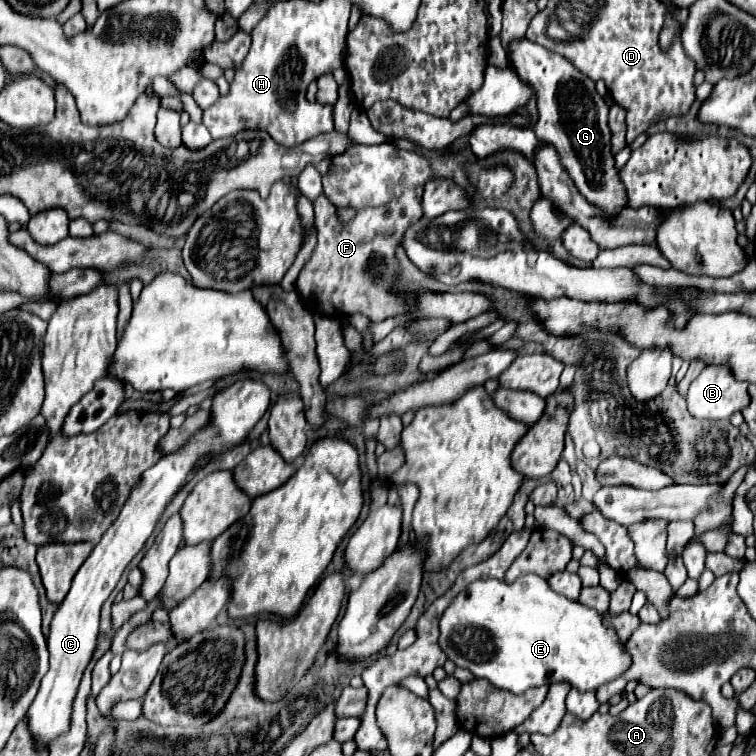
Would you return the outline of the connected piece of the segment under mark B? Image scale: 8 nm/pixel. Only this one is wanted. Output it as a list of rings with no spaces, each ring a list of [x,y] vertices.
[[[707,365],[689,387],[689,393],[687,393],[689,413],[697,419],[709,419],[709,421],[729,419],[735,411],[741,411],[751,403],[747,387],[749,383],[735,379],[729,365]]]

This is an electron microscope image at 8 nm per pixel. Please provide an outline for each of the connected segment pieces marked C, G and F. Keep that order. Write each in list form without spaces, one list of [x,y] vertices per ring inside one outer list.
[[[253,379],[235,381],[231,387],[219,391],[213,397],[213,407],[209,411],[207,425],[201,431],[197,431],[177,453],[163,455],[161,461],[155,463],[151,469],[147,469],[141,481],[133,485],[129,499],[125,501],[117,521],[105,531],[103,539],[95,545],[87,561],[77,571],[67,597],[63,599],[63,603],[59,605],[51,621],[51,633],[47,641],[49,671],[43,677],[39,693],[27,713],[27,727],[31,731],[37,751],[49,749],[49,745],[57,737],[65,735],[71,729],[73,701],[75,701],[83,671],[87,669],[91,661],[95,643],[97,643],[99,611],[105,599],[111,595],[111,591],[119,583],[121,573],[131,563],[131,559],[145,547],[145,541],[155,531],[167,505],[185,487],[185,481],[189,479],[189,475],[195,473],[199,459],[209,457],[213,461],[215,457],[221,457],[227,451],[245,443],[245,439],[249,437],[257,421],[269,409],[269,403],[271,403],[271,393],[263,381],[253,381]]]
[[[529,39],[511,43],[511,61],[517,75],[531,83],[537,91],[537,109],[539,121],[533,125],[533,131],[541,141],[549,141],[561,153],[565,169],[573,177],[577,189],[593,205],[603,207],[607,213],[615,215],[625,207],[625,187],[619,183],[615,161],[609,149],[609,127],[607,127],[607,103],[597,93],[595,81],[585,77],[575,65],[565,57],[547,51],[545,47],[531,43]]]
[[[421,187],[407,189],[399,199],[375,209],[361,209],[349,223],[337,219],[337,207],[321,193],[315,201],[317,247],[313,257],[301,269],[295,287],[303,305],[317,315],[343,317],[353,313],[367,315],[373,323],[387,317],[419,309],[425,317],[449,317],[453,323],[463,323],[493,309],[493,299],[485,293],[437,293],[431,289],[417,289],[413,297],[395,291],[393,283],[401,275],[397,247],[409,229],[421,217]]]

